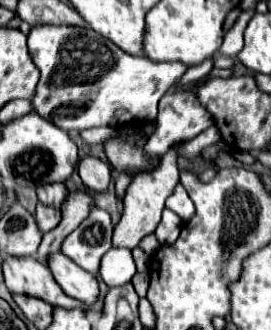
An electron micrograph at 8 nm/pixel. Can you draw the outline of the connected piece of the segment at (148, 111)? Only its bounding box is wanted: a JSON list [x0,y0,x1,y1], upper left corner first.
[27,27,187,131]

